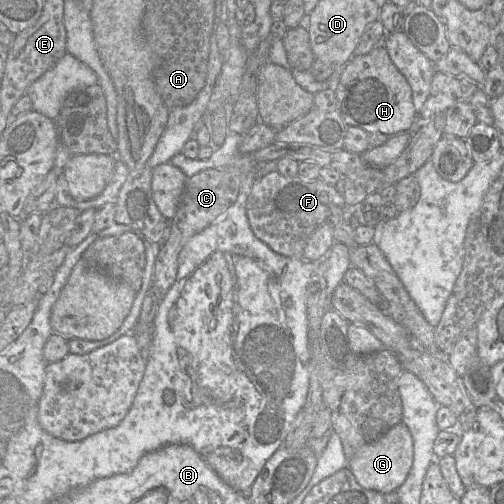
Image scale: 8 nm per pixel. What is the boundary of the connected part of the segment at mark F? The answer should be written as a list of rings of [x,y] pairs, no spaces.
[[[277,170],[253,183],[246,201],[249,224],[255,236],[274,252],[294,259],[304,259],[304,249],[311,234],[327,222],[331,206],[345,207],[343,195],[322,179],[303,180],[284,177]]]

